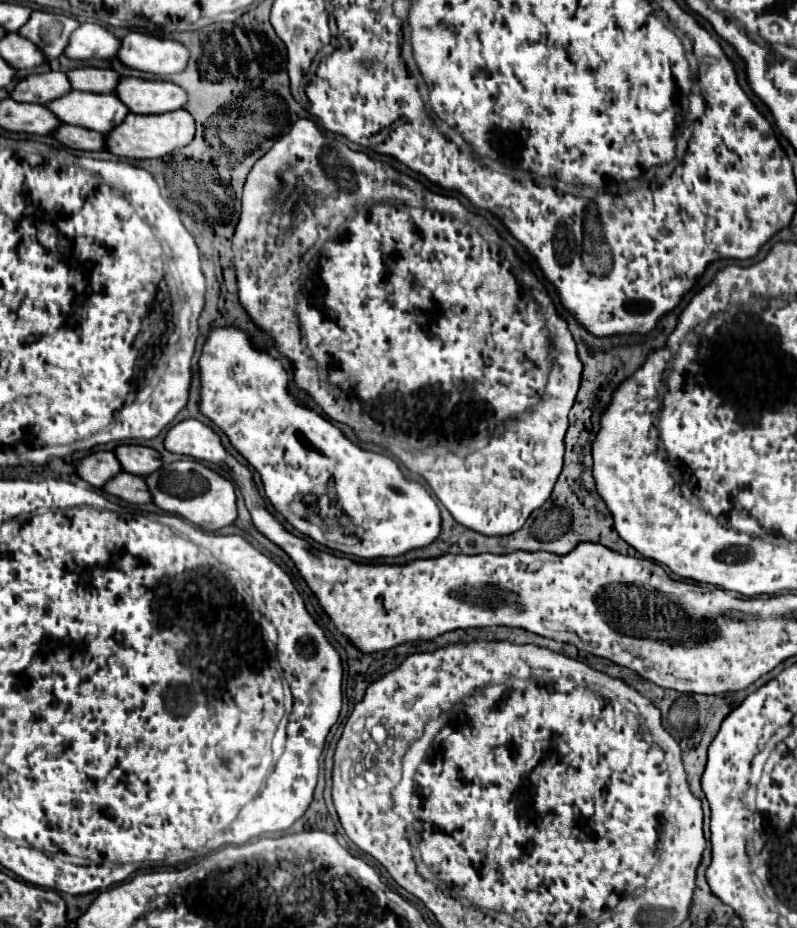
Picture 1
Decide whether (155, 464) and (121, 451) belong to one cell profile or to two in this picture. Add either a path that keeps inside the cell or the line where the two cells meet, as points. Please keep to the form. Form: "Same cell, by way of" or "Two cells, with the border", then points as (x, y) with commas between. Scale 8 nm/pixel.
Same cell, by way of (138, 467)

